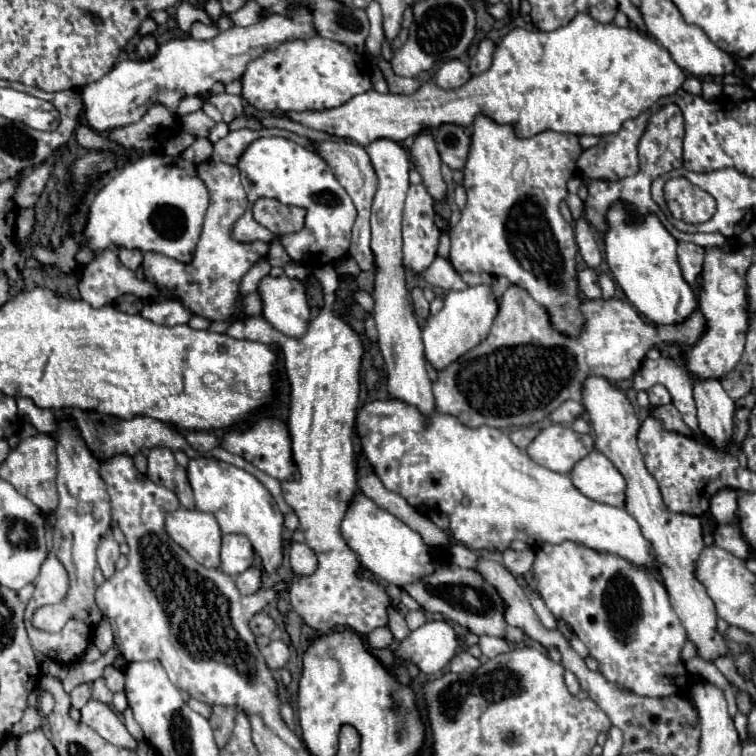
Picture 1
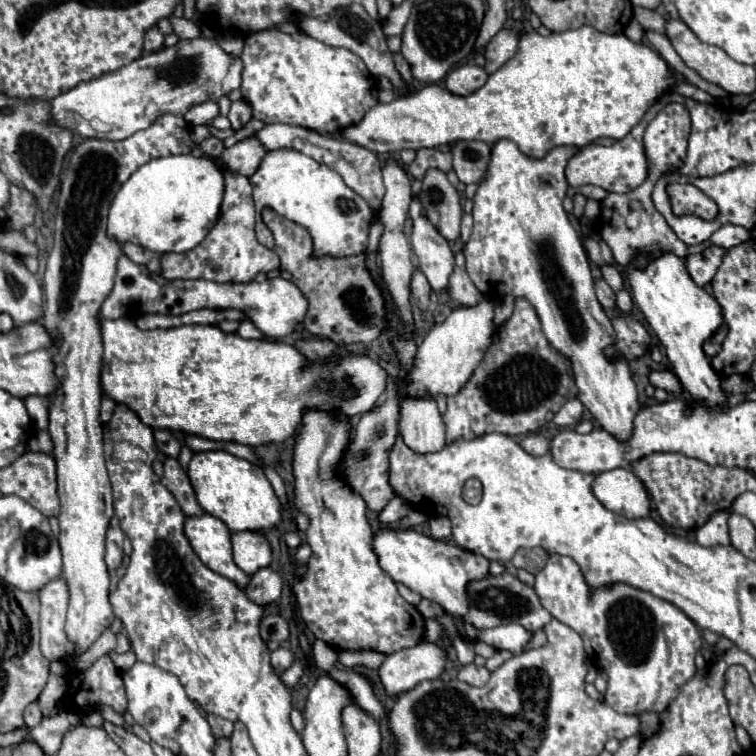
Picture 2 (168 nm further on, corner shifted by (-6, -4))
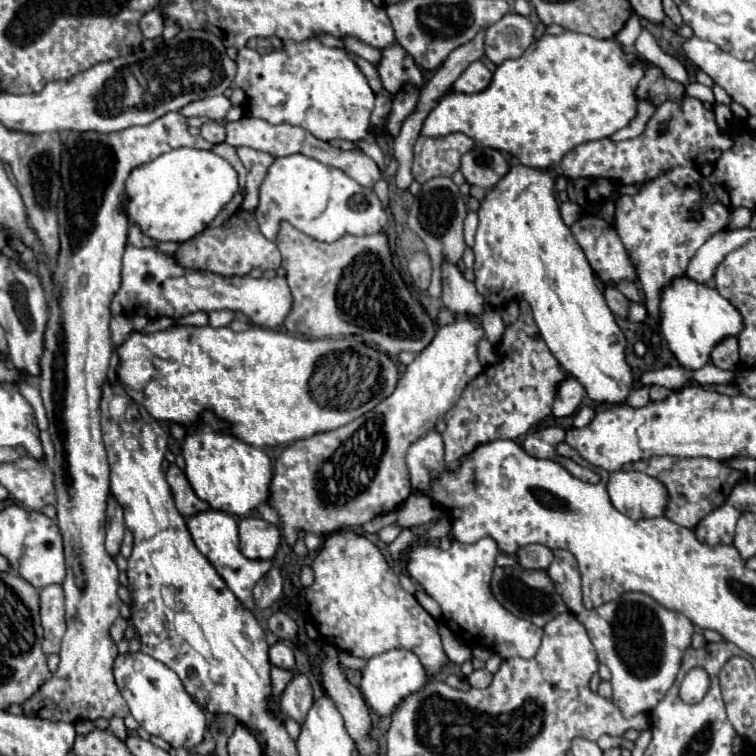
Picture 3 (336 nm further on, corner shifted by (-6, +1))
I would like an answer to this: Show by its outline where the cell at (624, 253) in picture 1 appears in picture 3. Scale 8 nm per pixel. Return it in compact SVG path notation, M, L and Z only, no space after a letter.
M677 277L661 293L661 335L667 341L671 353L683 367L701 369L709 363L711 349L723 341L723 337L737 337L743 331L741 313L715 289Z

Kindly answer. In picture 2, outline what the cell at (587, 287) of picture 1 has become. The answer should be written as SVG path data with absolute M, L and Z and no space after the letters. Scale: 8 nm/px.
M595 280L595 292L597 292L597 300L605 310L613 310L615 308L615 292L611 290L611 286L605 280Z

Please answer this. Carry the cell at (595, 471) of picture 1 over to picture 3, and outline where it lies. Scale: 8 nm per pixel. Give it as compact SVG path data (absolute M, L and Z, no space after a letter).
M615 471L609 477L607 491L615 509L631 519L661 517L667 509L667 489L645 473Z

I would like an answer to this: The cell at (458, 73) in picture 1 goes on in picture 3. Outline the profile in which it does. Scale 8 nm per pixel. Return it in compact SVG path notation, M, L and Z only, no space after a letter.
M475 61L453 83L453 91L459 91L459 93L479 93L479 91L487 89L487 85L491 83L491 77L493 77L493 73L481 61Z

